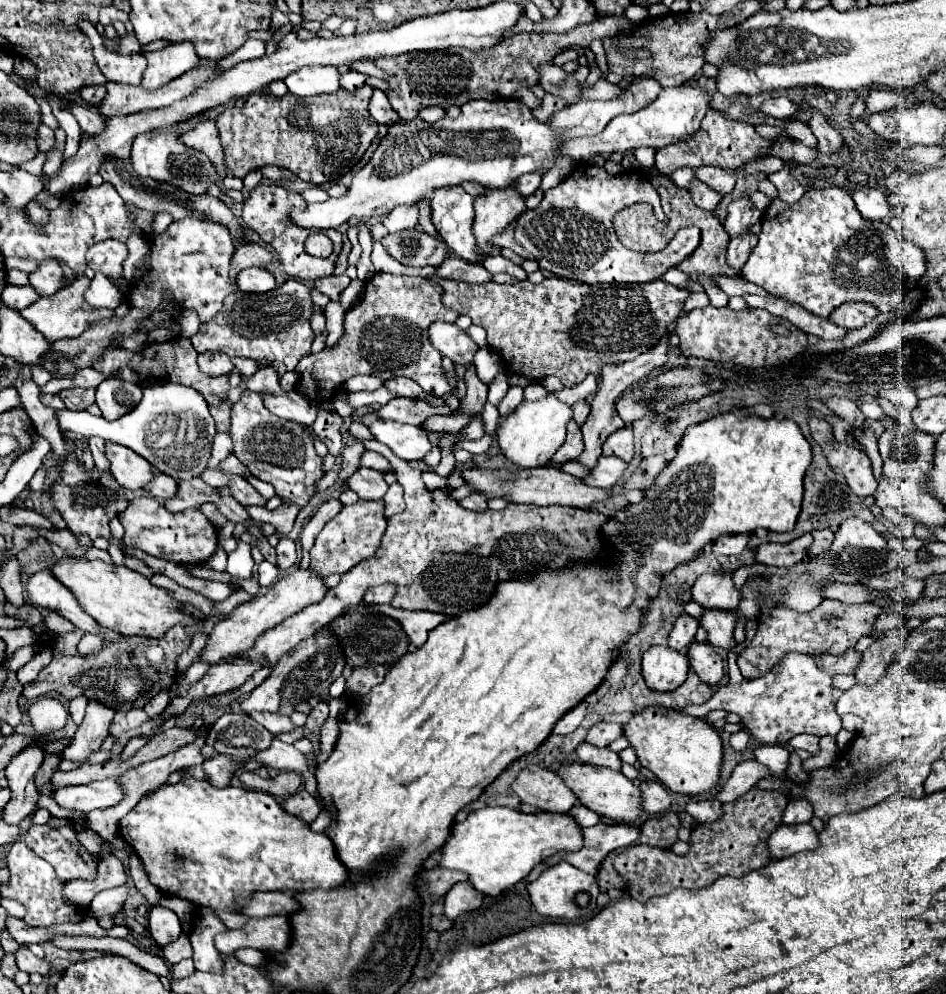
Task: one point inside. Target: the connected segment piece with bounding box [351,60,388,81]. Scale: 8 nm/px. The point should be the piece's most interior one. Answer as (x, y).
(368, 67)

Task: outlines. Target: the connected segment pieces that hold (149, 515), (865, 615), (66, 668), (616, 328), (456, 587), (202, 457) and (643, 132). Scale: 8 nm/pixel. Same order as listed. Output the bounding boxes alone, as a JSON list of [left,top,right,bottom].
[[120,497,216,563],[738,599,888,679],[24,625,190,711],[426,275,690,387],[222,439,614,667],[58,381,216,479],[566,85,710,161]]

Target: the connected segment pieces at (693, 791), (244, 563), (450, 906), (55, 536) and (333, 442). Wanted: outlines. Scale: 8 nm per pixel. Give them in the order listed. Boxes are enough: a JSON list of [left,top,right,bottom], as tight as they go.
[[624,707,724,797],[226,541,254,579],[444,881,482,921],[38,528,86,558],[312,407,344,457]]

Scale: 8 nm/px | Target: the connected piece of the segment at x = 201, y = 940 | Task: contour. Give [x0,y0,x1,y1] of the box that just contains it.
[189,907,228,973]

